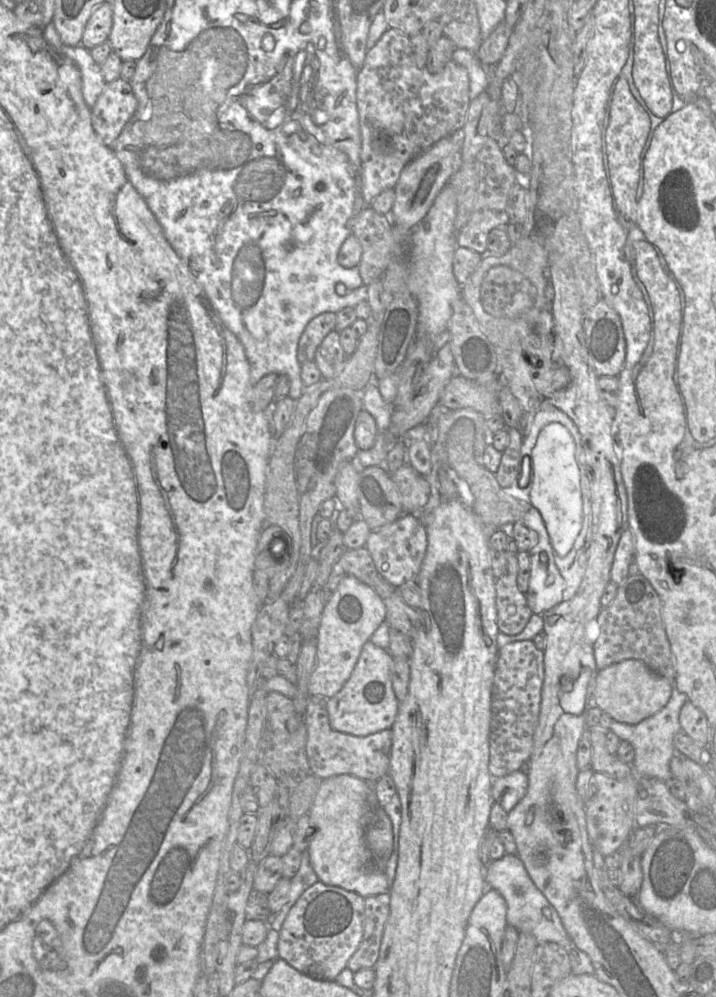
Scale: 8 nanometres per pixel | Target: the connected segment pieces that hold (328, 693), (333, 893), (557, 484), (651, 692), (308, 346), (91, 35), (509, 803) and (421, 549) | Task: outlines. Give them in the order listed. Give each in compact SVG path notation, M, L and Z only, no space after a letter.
M346 575L327 599L318 629L316 664L310 676L308 692L311 696L329 699L336 695L350 678L364 644L386 619L385 601L372 587L354 576Z
M315 882L301 894L282 923L278 958L312 978L335 981L362 940L364 900L356 892Z
M550 423L539 432L530 455L530 503L543 518L554 556L568 554L582 527L583 501L575 452L575 442L569 431L559 423Z
M637 659L624 660L598 671L593 703L613 720L635 725L659 712L669 701L673 682L658 675Z
M332 312L322 313L307 324L298 343L297 358L301 364L307 361L314 362L318 347L324 338L335 330L335 326L336 314Z
M110 1L101 3L92 12L83 32L81 44L88 50L106 42L113 25L113 9Z
M520 770L500 778L494 778L491 789L492 798L508 813L524 797L527 786L527 775Z
M404 514L394 522L371 531L365 548L368 550L379 574L395 590L400 590L407 582L416 582L422 561L427 551L427 531L416 515Z

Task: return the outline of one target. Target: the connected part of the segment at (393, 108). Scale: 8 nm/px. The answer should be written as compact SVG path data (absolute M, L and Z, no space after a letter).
M389 28L368 50L357 75L357 110L362 139L361 165L363 198L367 205L382 192L393 189L402 170L417 156L438 141L459 134L464 126L471 102L470 79L467 70L451 60L442 71L431 73L417 64L410 36Z

